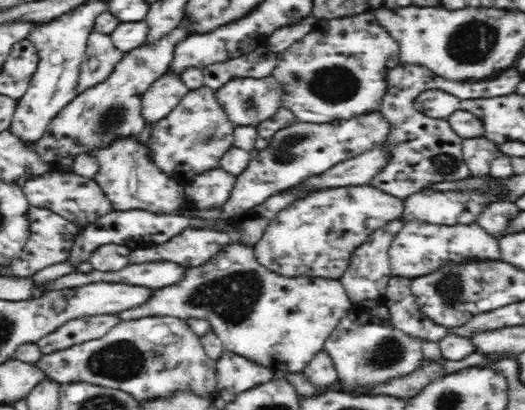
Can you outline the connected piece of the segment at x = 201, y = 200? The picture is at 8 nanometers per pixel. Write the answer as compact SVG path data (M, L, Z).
M221 167L200 173L196 179L183 189L185 199L196 210L212 210L224 206L232 193L232 187L236 183L236 176L226 173Z

